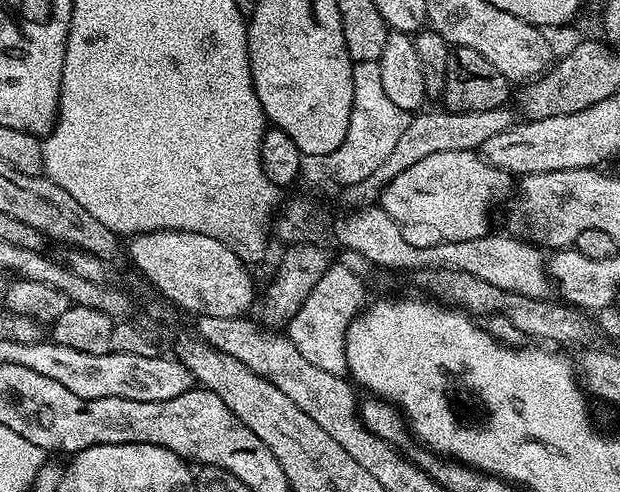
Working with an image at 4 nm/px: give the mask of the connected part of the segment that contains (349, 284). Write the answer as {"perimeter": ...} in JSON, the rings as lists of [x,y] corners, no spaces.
{"perimeter":[[[337,264],[330,265],[329,270],[323,272],[319,282],[311,288],[311,294],[303,300],[303,304],[290,320],[287,327],[288,338],[294,342],[295,348],[303,354],[308,363],[345,378],[349,374],[345,355],[345,333],[362,309],[366,301],[364,298],[365,286],[355,271]]]}

